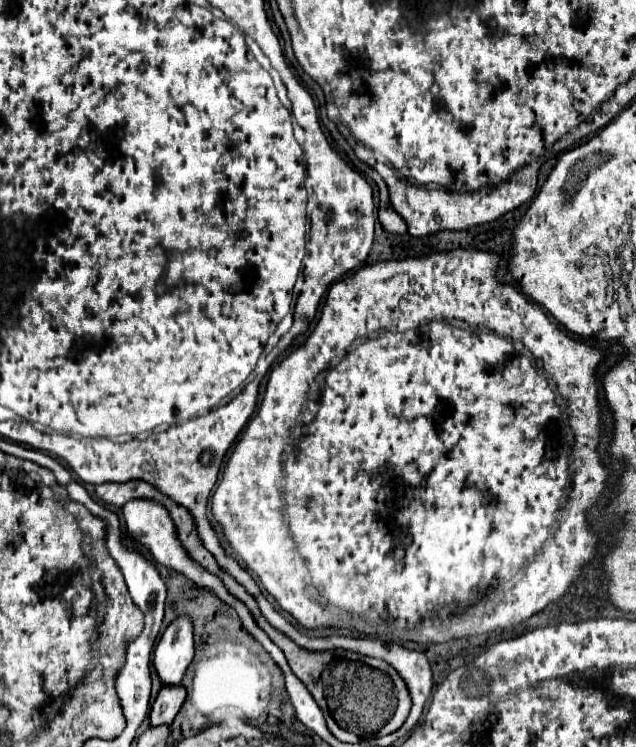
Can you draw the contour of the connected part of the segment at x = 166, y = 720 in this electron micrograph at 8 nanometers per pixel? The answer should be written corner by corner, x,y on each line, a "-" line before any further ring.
182,685
162,687
154,705
152,705
152,711
150,711
150,725
152,727
172,725
184,699
186,699
186,689

